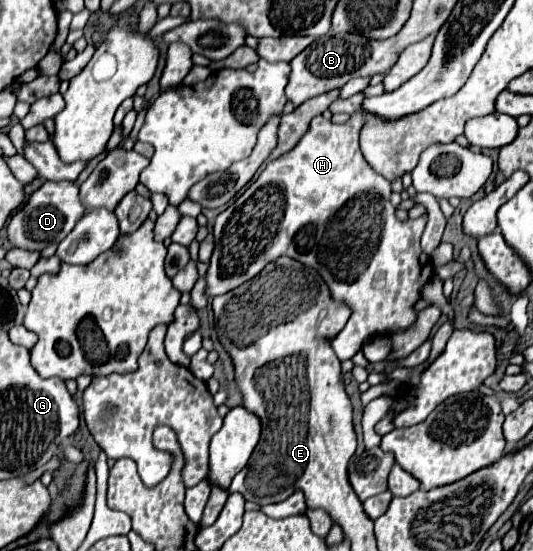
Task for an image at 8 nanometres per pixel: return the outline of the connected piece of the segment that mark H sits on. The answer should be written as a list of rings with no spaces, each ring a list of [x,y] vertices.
[[[359,115],[341,125],[315,117],[309,131],[291,151],[267,163],[257,181],[215,219],[215,251],[209,261],[205,287],[207,297],[223,295],[253,279],[267,263],[283,255],[301,261],[323,277],[335,301],[343,301],[351,309],[345,327],[329,341],[341,361],[351,359],[367,337],[409,327],[417,315],[413,303],[419,299],[421,287],[431,279],[431,261],[419,247],[427,213],[407,221],[395,217],[395,207],[389,201],[389,181],[375,173],[359,151],[361,125],[363,119]]]

